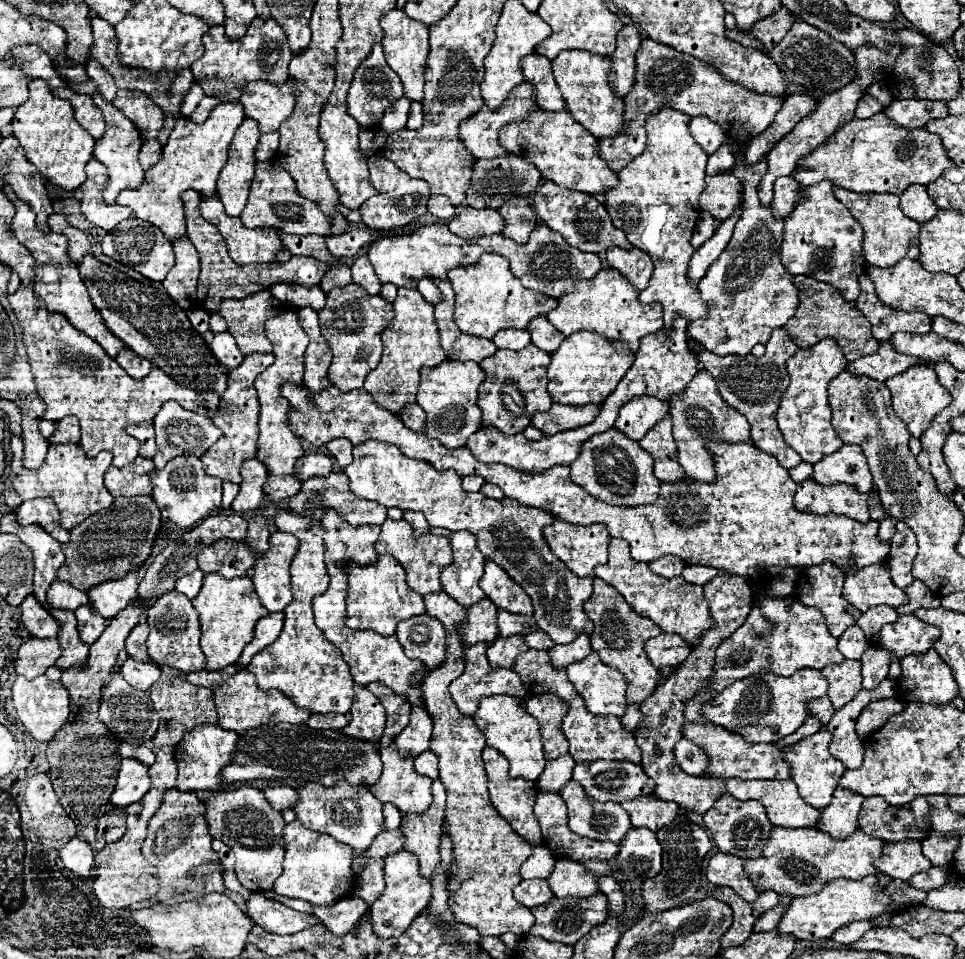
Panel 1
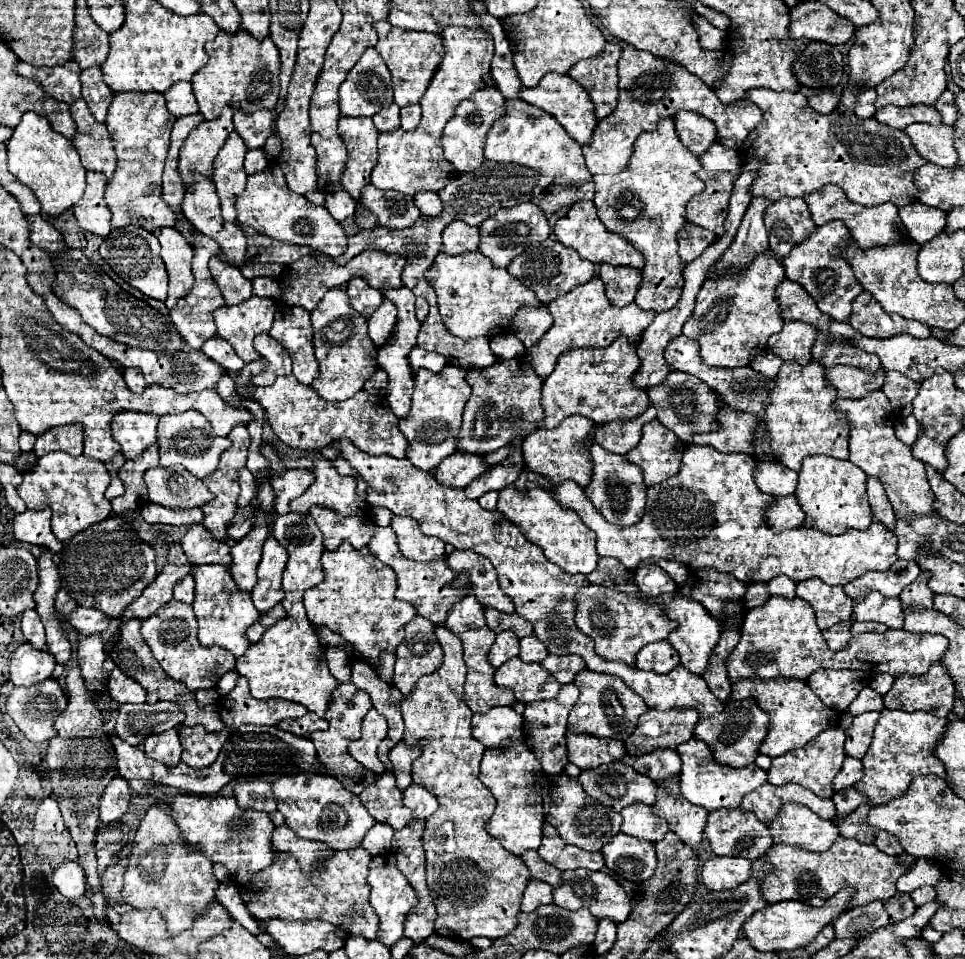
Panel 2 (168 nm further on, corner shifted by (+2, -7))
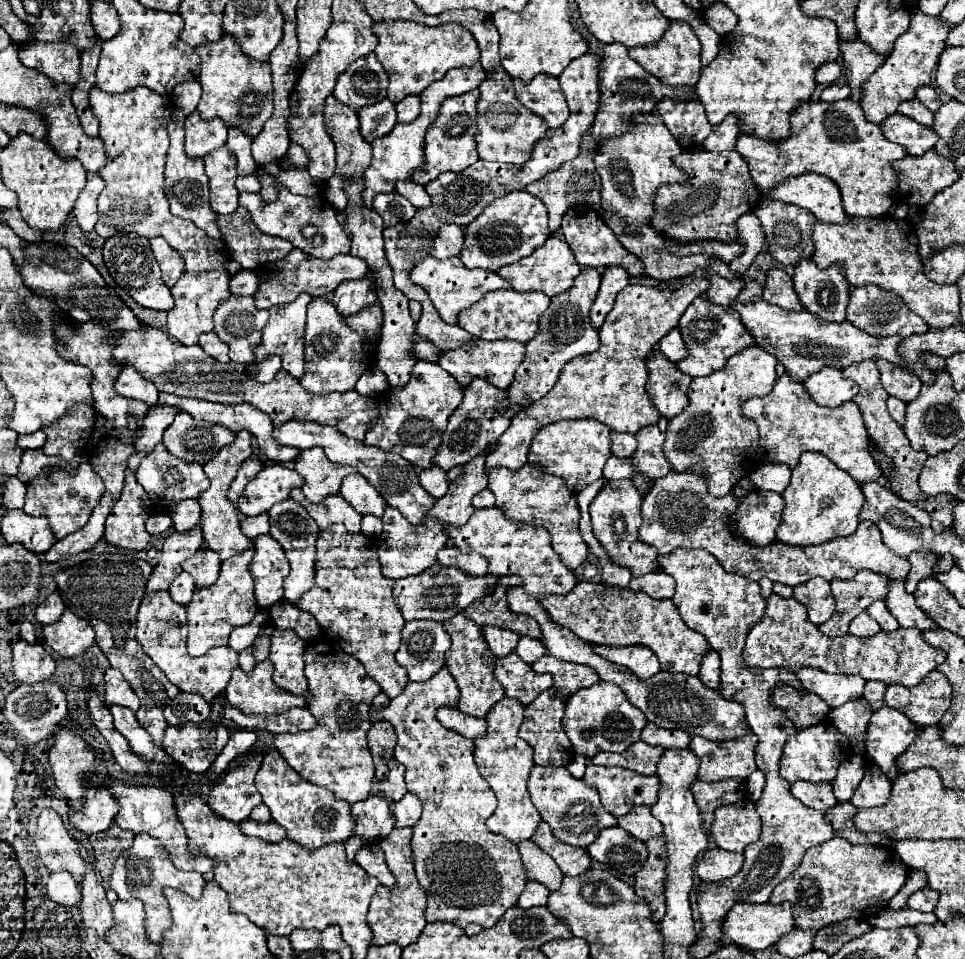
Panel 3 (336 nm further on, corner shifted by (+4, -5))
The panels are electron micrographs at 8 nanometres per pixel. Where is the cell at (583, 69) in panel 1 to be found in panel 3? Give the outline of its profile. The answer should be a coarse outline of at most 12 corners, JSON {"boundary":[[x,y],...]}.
{"boundary":[[544,73],[514,79],[516,99],[548,127],[570,111],[558,79]]}

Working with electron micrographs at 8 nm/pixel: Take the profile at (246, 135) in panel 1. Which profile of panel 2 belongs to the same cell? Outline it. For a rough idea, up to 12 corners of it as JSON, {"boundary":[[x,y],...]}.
{"boundary":[[232,131],[214,163],[222,217],[236,223],[246,189],[246,145]]}

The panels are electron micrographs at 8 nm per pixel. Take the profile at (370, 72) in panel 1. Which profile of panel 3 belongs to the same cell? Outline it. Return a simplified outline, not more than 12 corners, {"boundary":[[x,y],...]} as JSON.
{"boundary":[[368,53],[340,73],[334,97],[356,111],[386,99],[386,71]]}

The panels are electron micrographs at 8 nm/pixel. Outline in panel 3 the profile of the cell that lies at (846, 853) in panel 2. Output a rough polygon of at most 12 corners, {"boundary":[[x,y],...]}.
{"boundary":[[838,837],[804,853],[770,903],[798,929],[868,919],[908,875],[894,849]]}

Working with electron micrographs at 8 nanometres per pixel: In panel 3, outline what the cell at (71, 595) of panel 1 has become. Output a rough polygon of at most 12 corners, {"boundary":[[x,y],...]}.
{"boundary":[[52,593],[36,607],[36,621],[56,623],[64,613],[60,593]]}

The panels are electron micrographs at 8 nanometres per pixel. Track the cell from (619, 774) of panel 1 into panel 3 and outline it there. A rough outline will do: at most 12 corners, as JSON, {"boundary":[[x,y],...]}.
{"boundary":[[588,765],[598,789],[614,817],[658,801],[658,775]]}

